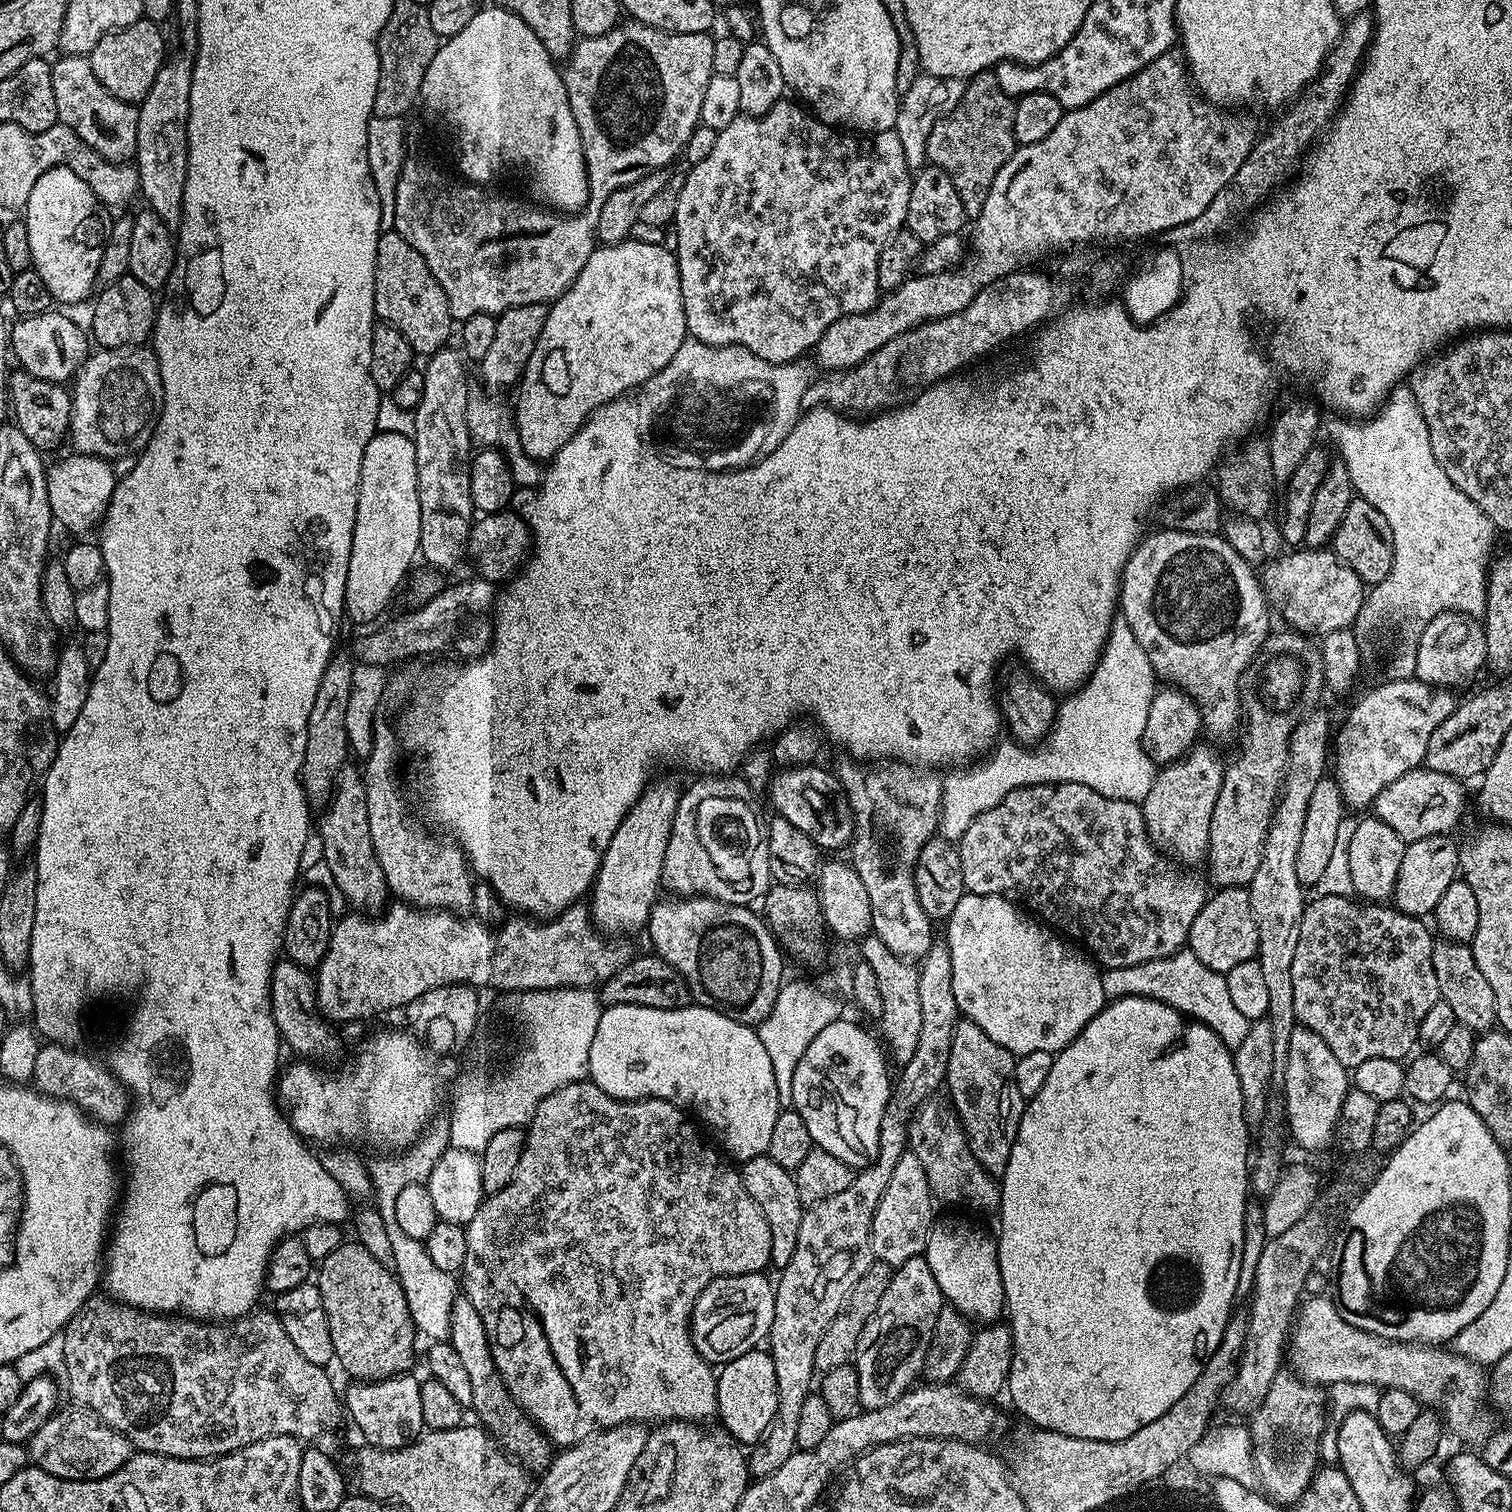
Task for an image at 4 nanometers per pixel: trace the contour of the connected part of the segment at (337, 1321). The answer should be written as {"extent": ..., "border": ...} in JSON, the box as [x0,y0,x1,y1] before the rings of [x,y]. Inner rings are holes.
{"extent":[318,1242,418,1382],"border":[[[341,1242],[338,1250],[319,1261],[318,1287],[322,1294],[322,1306],[326,1310],[326,1322],[330,1322],[330,1338],[334,1341],[334,1360],[352,1375],[356,1382],[385,1380],[409,1371],[412,1351],[416,1348],[418,1333],[406,1306],[406,1294],[396,1280],[396,1273],[382,1266],[359,1242]]]}

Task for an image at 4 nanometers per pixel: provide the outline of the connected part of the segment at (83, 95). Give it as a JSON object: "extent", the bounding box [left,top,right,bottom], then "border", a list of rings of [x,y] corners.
{"extent":[51,54,138,162],"border":[[[60,54],[51,61],[51,65],[54,78],[54,103],[58,105],[59,123],[74,130],[74,134],[78,134],[78,138],[82,138],[82,142],[86,142],[90,150],[98,150],[102,158],[117,162],[131,161],[136,155],[136,143],[138,142],[137,105],[127,104],[114,98],[114,94],[110,94],[110,90],[106,90],[106,86],[98,82],[98,78],[94,75],[94,66],[88,56]]]}

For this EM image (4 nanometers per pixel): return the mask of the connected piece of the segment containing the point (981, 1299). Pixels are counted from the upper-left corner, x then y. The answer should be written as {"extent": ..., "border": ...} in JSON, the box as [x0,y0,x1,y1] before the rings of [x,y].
{"extent":[923,1220,1006,1322],"border":[[[944,1220],[933,1223],[928,1231],[928,1244],[923,1257],[942,1290],[945,1301],[959,1310],[969,1321],[996,1322],[1005,1315],[1006,1301],[1002,1274],[998,1266],[996,1240],[979,1232],[972,1224],[960,1220]]]}

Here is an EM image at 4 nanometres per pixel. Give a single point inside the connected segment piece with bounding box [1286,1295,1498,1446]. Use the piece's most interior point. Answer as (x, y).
(1325, 1349)

